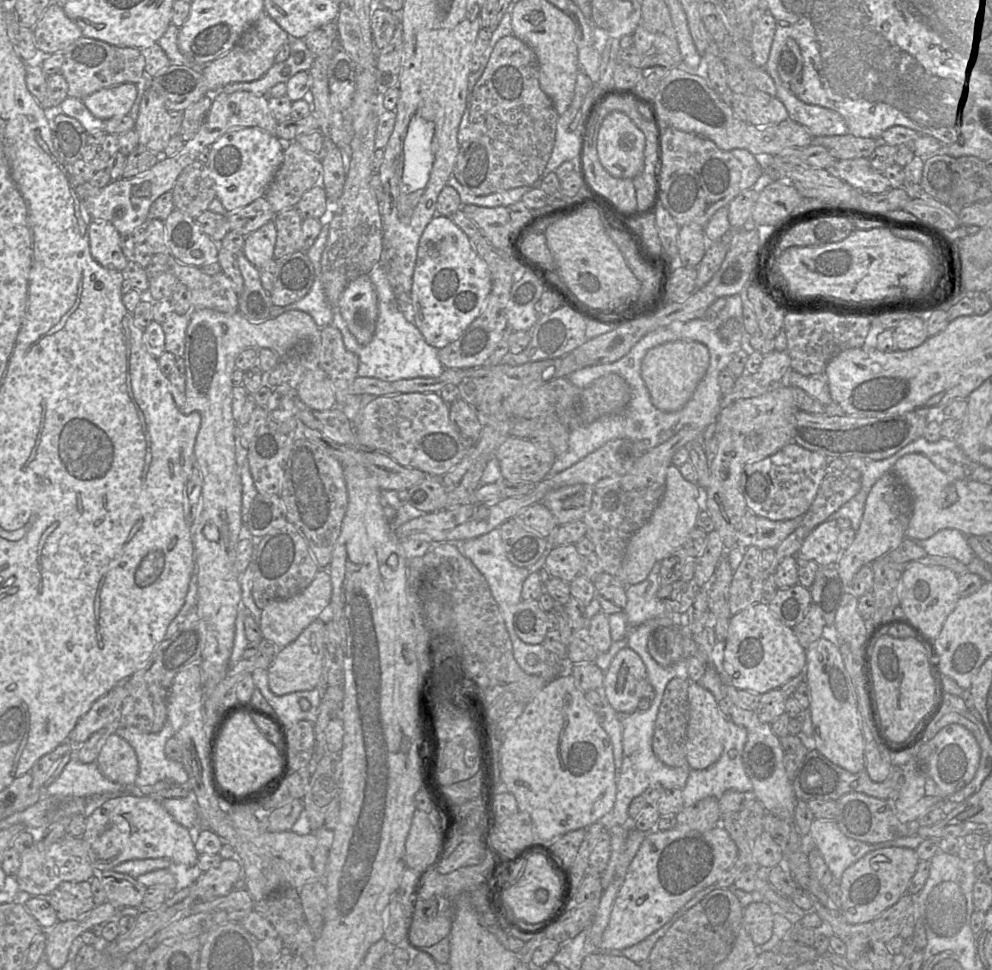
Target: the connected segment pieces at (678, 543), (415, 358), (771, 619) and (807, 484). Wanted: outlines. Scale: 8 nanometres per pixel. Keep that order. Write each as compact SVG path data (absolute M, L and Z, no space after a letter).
M671 464L667 470L665 492L660 503L648 521L632 535L627 544L621 567L623 571L622 583L624 585L635 585L644 581L657 562L683 548L690 532L697 527L696 520L699 512L706 511L706 503L707 494L705 488L699 487L697 483L687 481L678 467Z
M377 264L368 274L377 296L377 319L372 339L366 344L359 344L349 331L341 313L334 308L331 325L342 334L347 350L359 358L358 376L395 381L418 377L438 377L445 367L438 357L438 349L428 344L416 327L409 321L398 306L393 287L382 264Z
M754 603L731 616L723 647L723 669L734 688L762 695L768 691L780 689L792 678L802 673L805 666L806 650L800 645L793 629L774 616L768 603Z
M791 442L776 453L748 463L741 473L741 491L749 509L773 521L801 517L813 502L826 473L826 456Z

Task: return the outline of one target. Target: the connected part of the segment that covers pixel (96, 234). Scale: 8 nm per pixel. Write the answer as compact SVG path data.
M92 220L88 224L92 257L104 268L123 271L128 263L120 245L119 231L108 221Z

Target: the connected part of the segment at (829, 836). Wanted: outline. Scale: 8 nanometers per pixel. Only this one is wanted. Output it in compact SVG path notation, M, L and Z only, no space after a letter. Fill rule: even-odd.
M815 819L808 836L813 848L817 849L836 881L843 872L866 854L883 848L909 848L915 850L924 840L918 835L902 837L897 840L869 844L847 837L836 821Z

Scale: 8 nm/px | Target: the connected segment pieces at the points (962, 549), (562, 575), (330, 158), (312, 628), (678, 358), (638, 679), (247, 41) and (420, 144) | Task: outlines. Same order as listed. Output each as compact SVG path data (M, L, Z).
M943 529L932 537L917 542L929 554L953 557L966 566L975 558L967 536L956 529Z
M575 545L550 546L544 560L546 578L555 577L570 583L579 575L583 556Z
M326 139L326 155L321 160L322 187L328 203L324 215L319 219L322 225L329 225L338 208L338 197L343 192L347 175L347 158L330 140Z
M315 620L289 645L281 648L267 669L270 690L278 695L320 689L322 697L322 674L325 665L327 624Z
M675 340L651 348L641 363L641 377L651 402L666 412L681 409L706 374L709 363L709 350L706 345L698 341Z
M628 647L617 652L604 672L603 692L617 713L633 713L642 698L647 680L640 656Z
M265 12L242 34L233 48L222 57L203 67L208 92L214 93L222 87L238 82L260 79L276 62L278 50L289 44L289 35Z
M419 115L409 122L403 145L403 181L411 193L424 190L430 179L437 151L434 125Z

